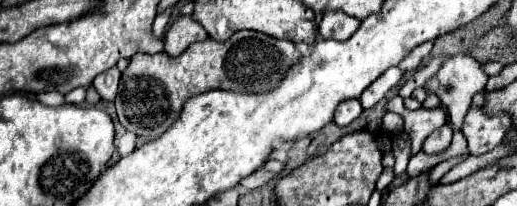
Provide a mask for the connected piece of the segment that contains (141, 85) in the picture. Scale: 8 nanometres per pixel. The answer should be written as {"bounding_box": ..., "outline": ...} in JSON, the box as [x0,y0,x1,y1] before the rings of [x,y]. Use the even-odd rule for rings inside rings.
{"bounding_box":[115,30,301,138],"outline":[[[253,30],[235,32],[225,42],[215,42],[213,38],[195,42],[177,58],[171,58],[165,52],[133,54],[129,58],[129,66],[121,74],[115,98],[117,118],[137,136],[155,138],[175,124],[189,98],[215,88],[245,94],[269,90],[269,86],[277,86],[285,76],[285,70],[289,70],[297,58],[301,58],[301,52],[293,42],[277,40]]]}

